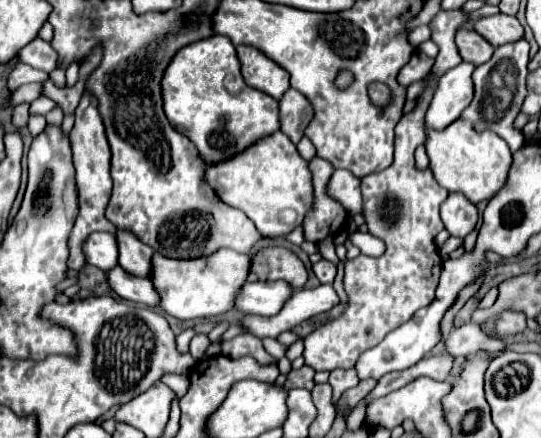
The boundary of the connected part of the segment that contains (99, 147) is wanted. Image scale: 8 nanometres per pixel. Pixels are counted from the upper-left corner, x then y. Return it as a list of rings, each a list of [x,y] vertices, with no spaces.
[[[83,95],[77,111],[75,111],[75,127],[69,133],[71,151],[73,151],[73,165],[77,171],[77,189],[79,189],[79,215],[69,237],[69,269],[79,271],[85,267],[85,253],[83,243],[95,231],[115,233],[115,225],[105,219],[105,205],[111,195],[111,151],[105,137],[105,127],[97,111],[97,101],[91,95]]]

